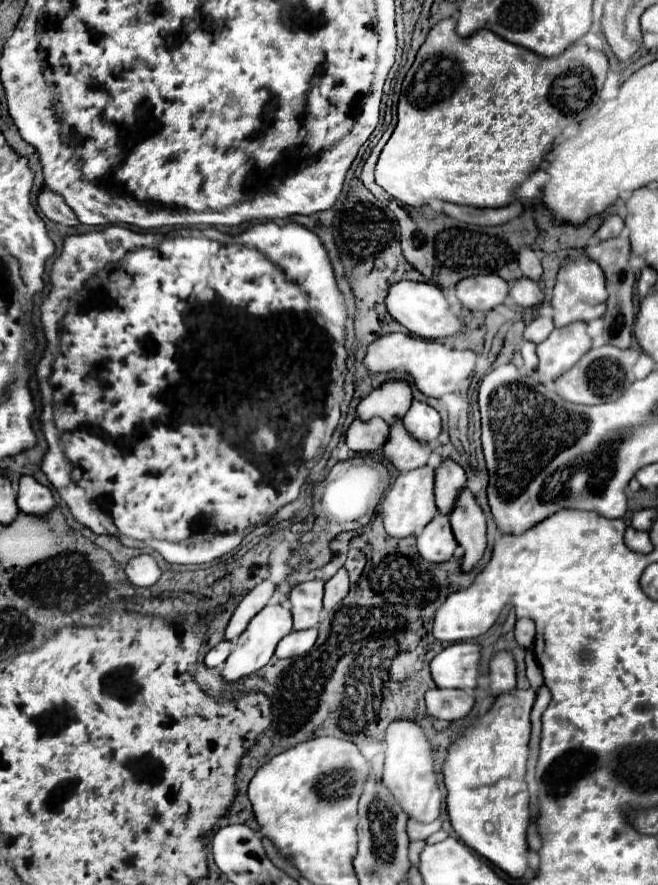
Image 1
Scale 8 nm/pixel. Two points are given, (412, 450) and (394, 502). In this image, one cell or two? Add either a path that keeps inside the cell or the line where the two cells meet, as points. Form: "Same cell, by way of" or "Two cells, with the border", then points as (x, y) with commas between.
Two cells, with the border (400, 474), (416, 469)

